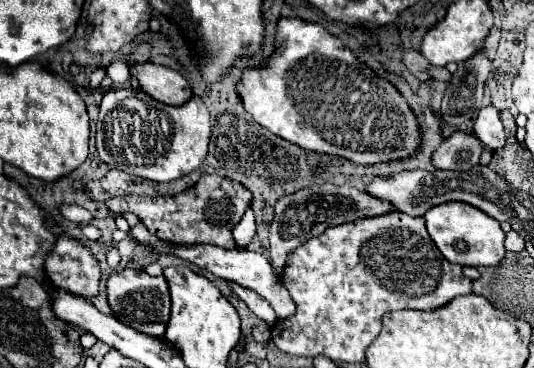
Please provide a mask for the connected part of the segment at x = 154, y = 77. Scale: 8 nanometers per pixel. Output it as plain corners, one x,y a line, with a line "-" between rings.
138,63
136,67
130,67
130,73
140,81
140,89
160,103
184,105
192,97
188,81
170,67

